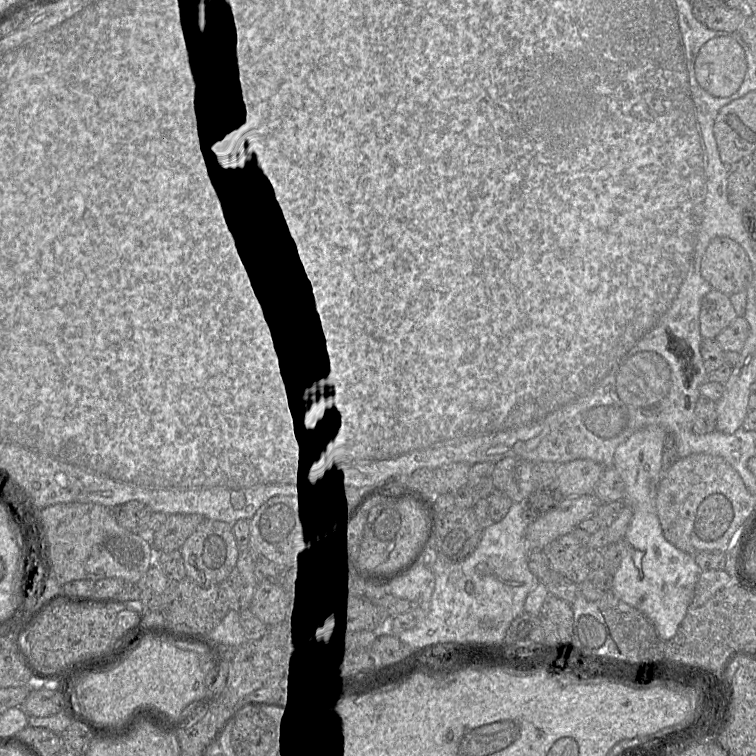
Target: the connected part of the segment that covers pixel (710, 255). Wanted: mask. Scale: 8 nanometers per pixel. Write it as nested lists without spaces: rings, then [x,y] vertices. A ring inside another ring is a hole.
[[[716,237],[710,242],[701,262],[701,274],[714,290],[729,296],[746,291],[753,280],[746,251],[727,237]]]

